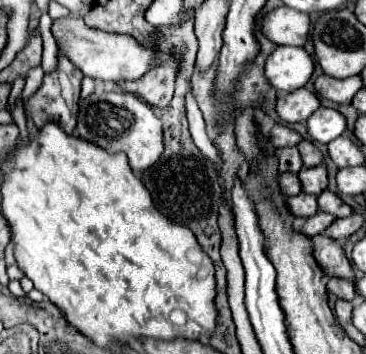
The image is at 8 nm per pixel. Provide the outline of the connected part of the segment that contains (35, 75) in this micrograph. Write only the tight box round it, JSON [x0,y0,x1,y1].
[22,67,44,103]

